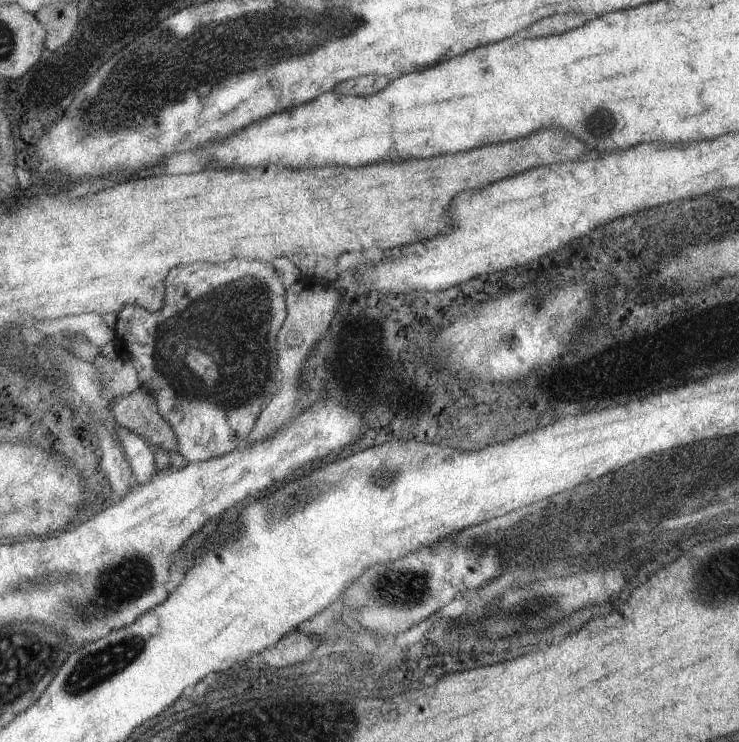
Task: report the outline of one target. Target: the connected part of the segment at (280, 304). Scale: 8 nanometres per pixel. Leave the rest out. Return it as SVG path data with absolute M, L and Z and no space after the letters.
M232 260L224 264L190 264L190 266L178 266L172 268L172 272L166 278L166 294L164 294L164 305L158 312L148 312L140 308L138 304L126 305L118 314L114 329L114 343L117 356L130 360L134 368L138 370L138 378L144 389L148 389L155 397L157 409L162 418L174 428L176 440L178 440L178 453L189 463L210 460L225 454L234 452L248 440L254 423L261 413L262 404L274 394L274 380L278 370L278 350L276 350L276 336L282 328L287 317L287 306L285 300L285 287L278 276L278 272L272 270L270 264L264 262L248 262L248 260Z

